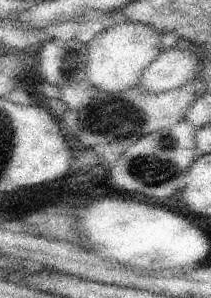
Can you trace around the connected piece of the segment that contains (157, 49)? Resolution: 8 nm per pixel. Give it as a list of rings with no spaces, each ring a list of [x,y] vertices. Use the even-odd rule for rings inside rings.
[[[126,20],[124,24],[106,28],[100,36],[96,36],[90,44],[86,44],[88,46],[88,56],[86,56],[88,82],[98,92],[110,92],[110,94],[124,92],[124,90],[140,84],[142,74],[162,52],[162,44],[160,44],[162,38],[164,38],[164,34],[146,22]]]

